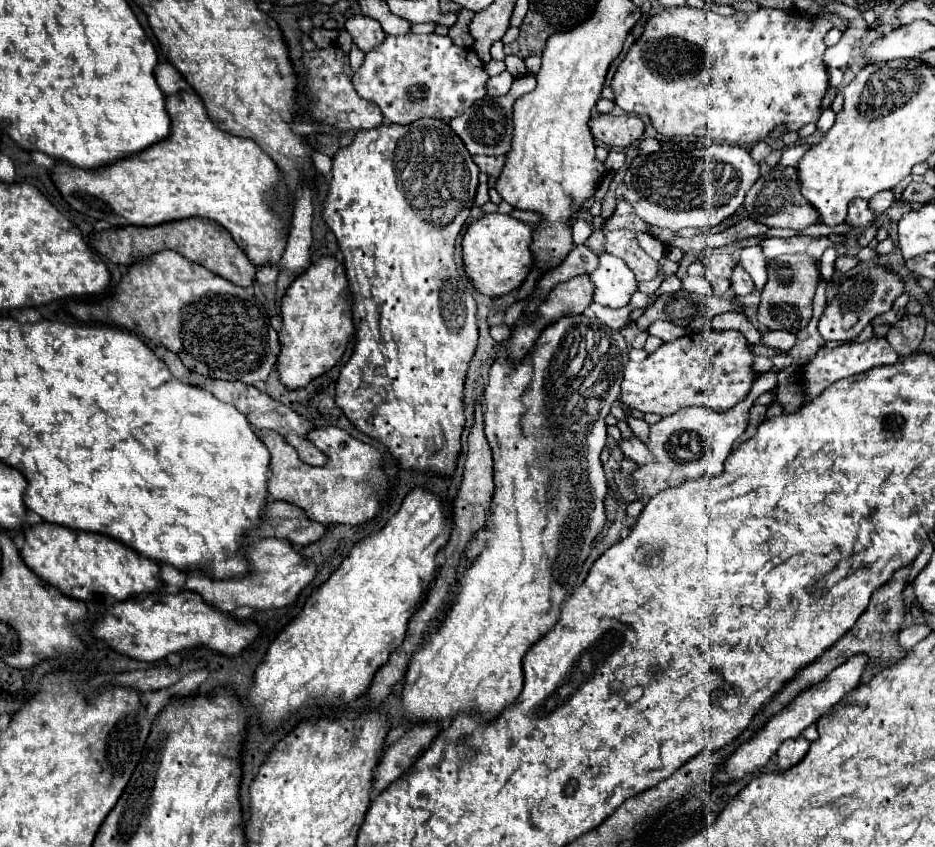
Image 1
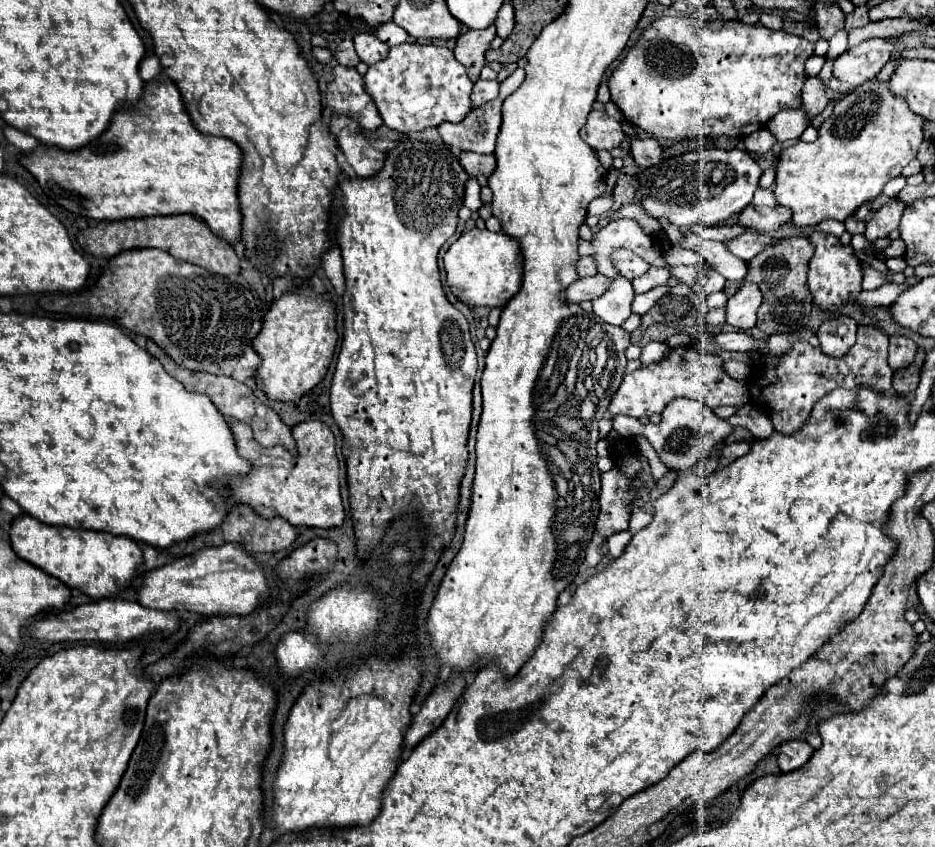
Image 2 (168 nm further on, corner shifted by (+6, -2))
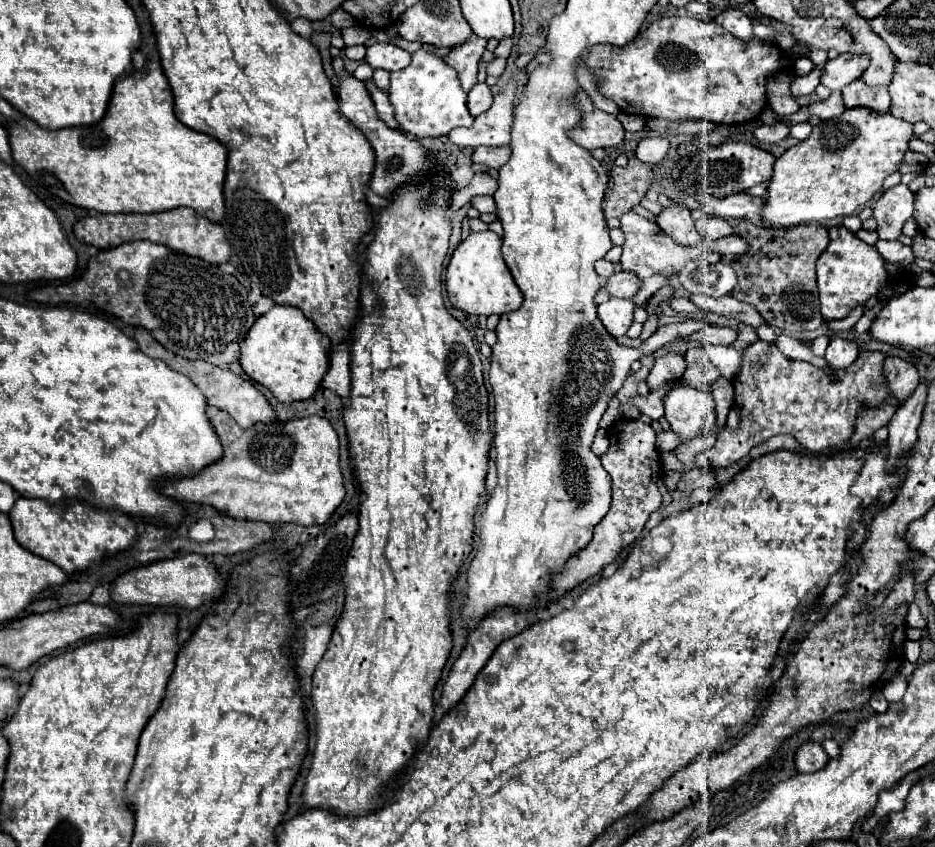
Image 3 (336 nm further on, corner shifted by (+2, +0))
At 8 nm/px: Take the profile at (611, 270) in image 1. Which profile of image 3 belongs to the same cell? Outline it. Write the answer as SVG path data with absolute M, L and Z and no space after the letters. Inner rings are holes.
M611 298L609 302L597 306L597 316L613 338L621 338L633 322L633 308L635 304L631 300Z

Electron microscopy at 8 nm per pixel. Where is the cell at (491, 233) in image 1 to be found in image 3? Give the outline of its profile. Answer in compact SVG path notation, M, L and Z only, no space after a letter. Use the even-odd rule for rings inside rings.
M491 230L469 234L467 240L463 240L455 248L445 272L445 290L453 308L475 316L491 316L491 314L501 316L517 310L523 302L521 290L517 288L503 260L501 238Z

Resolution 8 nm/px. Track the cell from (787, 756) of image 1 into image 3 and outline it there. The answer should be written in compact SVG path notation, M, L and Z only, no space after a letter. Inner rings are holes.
M807 742L797 750L795 766L797 766L799 772L817 772L817 770L825 768L827 760L829 760L829 756L827 756L827 752L823 750L821 744Z

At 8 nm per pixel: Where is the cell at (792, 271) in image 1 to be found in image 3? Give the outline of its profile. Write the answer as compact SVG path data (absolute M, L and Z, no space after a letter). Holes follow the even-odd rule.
M749 220L735 224L735 234L747 240L749 250L741 256L727 258L727 264L735 268L739 286L733 296L739 302L747 302L765 318L765 322L783 332L807 332L817 330L825 318L819 312L819 292L815 262L829 244L825 226L799 224L787 230L757 228Z

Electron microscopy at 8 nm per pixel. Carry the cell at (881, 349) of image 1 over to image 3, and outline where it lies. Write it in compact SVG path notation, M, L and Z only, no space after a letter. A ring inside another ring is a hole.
M755 340L743 350L739 372L735 376L735 408L739 414L737 428L723 428L715 444L707 450L709 462L715 466L733 466L745 458L753 446L769 440L777 434L791 434L795 440L811 450L835 450L841 448L853 434L853 424L861 408L879 406L885 402L885 380L883 380L883 360L885 356L875 352L861 352L857 362L843 372L835 372L835 378L827 376L821 368L789 360L785 356L767 356L763 370L755 370L753 362L767 354L767 344Z

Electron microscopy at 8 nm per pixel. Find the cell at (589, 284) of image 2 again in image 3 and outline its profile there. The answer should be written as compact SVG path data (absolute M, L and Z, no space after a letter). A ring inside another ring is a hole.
M617 270L609 282L607 288L613 296L617 298L633 298L643 286L643 280L637 278L633 272L625 272L625 270Z

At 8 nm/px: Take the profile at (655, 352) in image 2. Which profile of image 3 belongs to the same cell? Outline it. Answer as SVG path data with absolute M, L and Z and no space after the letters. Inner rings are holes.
M667 352L655 360L655 366L647 376L647 386L651 392L659 390L667 382L679 380L683 376L683 372L685 372L685 358L681 354Z

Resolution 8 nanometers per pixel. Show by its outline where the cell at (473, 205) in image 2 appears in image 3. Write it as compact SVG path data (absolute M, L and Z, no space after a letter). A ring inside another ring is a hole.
M475 196L475 198L471 200L471 206L477 208L479 212L491 212L491 214L497 214L493 196Z

